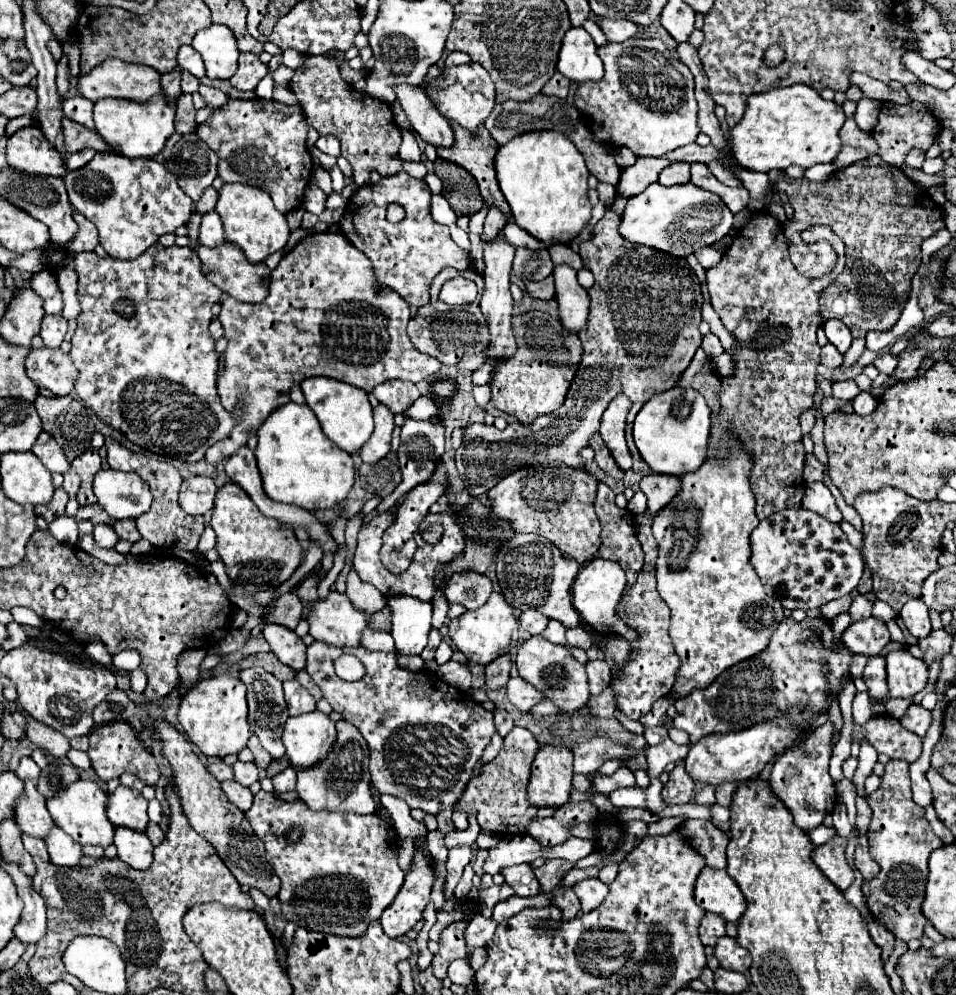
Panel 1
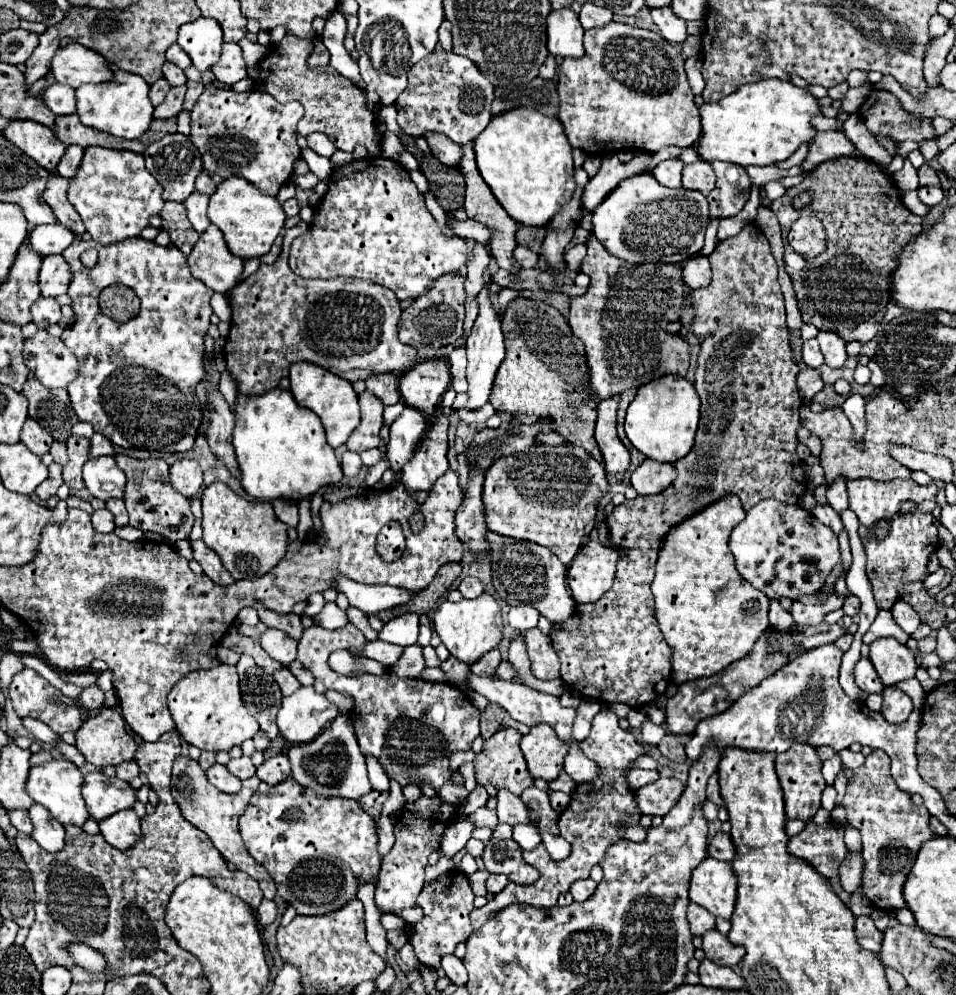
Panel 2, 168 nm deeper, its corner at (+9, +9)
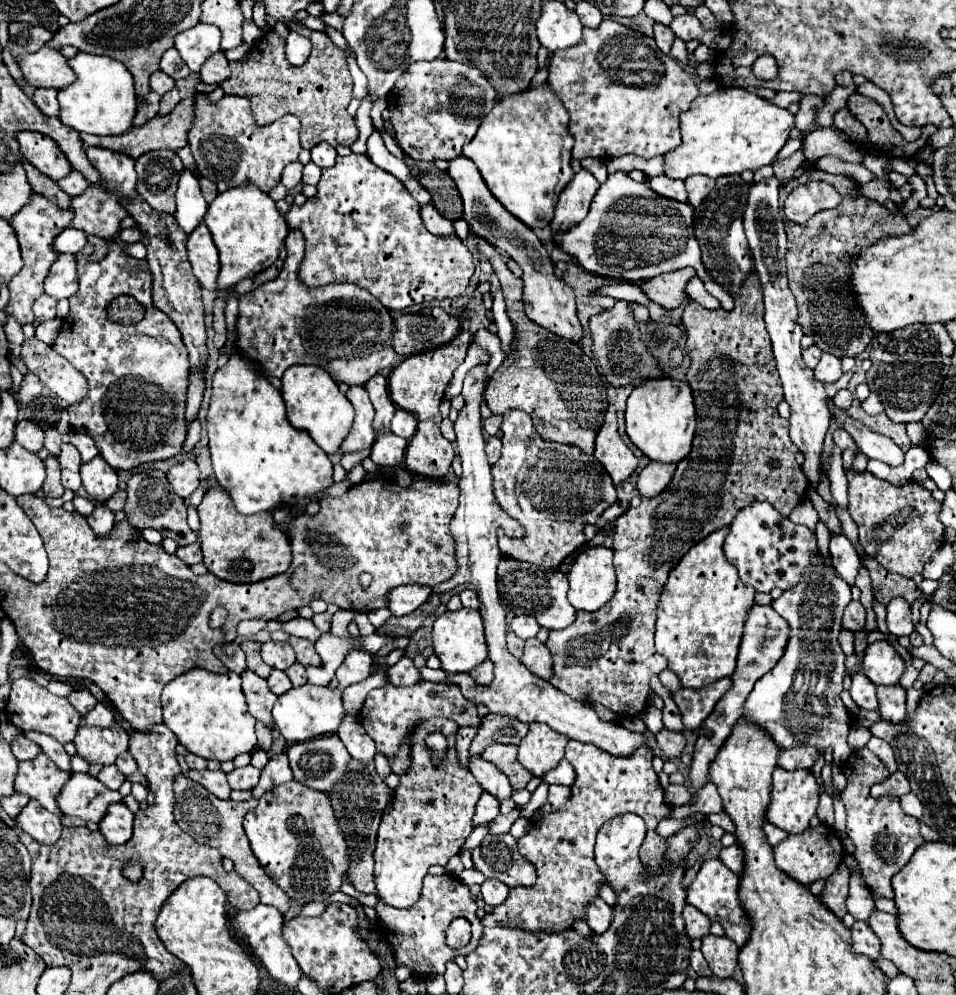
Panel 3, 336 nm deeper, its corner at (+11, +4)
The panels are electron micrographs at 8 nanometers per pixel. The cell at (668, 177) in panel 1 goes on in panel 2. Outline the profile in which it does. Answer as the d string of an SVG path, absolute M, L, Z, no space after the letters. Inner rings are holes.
M674 158L674 160L664 160L660 162L652 176L662 184L662 186L668 186L668 188L682 188L682 182L680 182L680 174L682 174L682 160L680 158Z

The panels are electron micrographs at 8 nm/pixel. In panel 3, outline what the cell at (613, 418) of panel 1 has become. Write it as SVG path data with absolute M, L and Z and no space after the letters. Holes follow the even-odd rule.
M610 405L606 413L606 421L596 437L596 451L594 457L604 465L608 475L616 485L622 485L638 467L636 455L628 449L628 445L622 441L618 433L616 423L616 411Z

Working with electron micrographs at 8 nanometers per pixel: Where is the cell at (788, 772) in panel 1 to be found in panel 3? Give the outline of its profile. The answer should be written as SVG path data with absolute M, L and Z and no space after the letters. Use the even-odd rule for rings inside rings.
M776 767L774 775L772 775L772 791L770 791L770 805L766 809L766 821L770 821L772 825L776 825L778 829L786 831L786 833L802 833L808 829L810 819L816 815L816 807L818 807L818 785L816 779L812 777L810 771L806 769L796 769L796 771L784 771L780 767Z

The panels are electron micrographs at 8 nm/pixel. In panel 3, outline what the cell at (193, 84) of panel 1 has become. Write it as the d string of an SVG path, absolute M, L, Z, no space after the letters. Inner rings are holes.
M156 71L156 73L150 77L150 89L156 91L158 95L168 93L172 87L174 87L174 79L168 77L164 71Z

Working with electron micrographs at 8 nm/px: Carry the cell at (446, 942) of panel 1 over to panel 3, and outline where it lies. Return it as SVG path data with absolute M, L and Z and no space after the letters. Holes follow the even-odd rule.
M446 873L444 875L426 875L422 895L410 909L394 909L394 907L382 903L380 899L374 909L378 915L378 927L380 927L382 935L386 937L386 941L390 943L396 963L408 967L414 975L424 975L424 977L444 975L444 965L448 961L454 961L458 955L466 957L470 951L474 951L474 947L478 945L478 939L482 937L482 929L484 929L480 925L480 919L476 917L478 907L472 901L470 889L464 883L460 883L460 879L446 875ZM456 917L464 917L472 923L472 939L462 949L450 949L446 945L446 927Z

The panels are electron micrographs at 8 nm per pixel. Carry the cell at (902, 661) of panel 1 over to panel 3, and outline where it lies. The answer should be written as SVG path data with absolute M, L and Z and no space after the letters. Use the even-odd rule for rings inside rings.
M874 641L866 647L862 667L872 683L896 685L904 673L904 659L896 653L892 643Z

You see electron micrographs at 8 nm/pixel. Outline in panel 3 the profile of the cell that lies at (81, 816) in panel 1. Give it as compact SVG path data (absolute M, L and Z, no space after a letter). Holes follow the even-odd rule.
M40 753L34 759L20 761L14 787L18 793L36 799L44 809L52 811L54 815L62 815L56 805L56 795L60 793L62 785L70 779L70 773L58 769L58 765Z

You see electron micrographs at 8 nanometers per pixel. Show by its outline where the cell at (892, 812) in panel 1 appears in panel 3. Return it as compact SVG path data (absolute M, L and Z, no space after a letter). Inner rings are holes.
M862 747L858 751L852 751L850 759L840 769L848 779L848 785L842 791L842 801L848 813L848 837L854 843L854 859L858 861L868 887L872 887L884 897L892 897L892 877L910 861L914 851L924 843L918 831L920 821L902 811L898 797L870 795L872 785L882 783L890 777L890 771L870 749Z

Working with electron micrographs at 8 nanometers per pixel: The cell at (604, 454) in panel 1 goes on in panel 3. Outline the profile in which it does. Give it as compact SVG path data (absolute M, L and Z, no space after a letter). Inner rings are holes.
M478 239L478 245L480 251L488 255L490 263L494 265L494 273L498 275L504 291L506 313L516 331L512 353L490 377L488 387L484 391L484 399L490 411L494 415L502 415L508 409L522 409L534 419L534 427L540 433L540 437L556 443L576 445L584 453L592 455L594 439L608 411L608 397L606 385L602 383L602 377L592 359L590 335L586 333L582 347L576 347L574 343L566 343L554 333L534 325L524 313L522 279L512 275L512 271L506 267L506 263L492 245L488 245L484 239Z

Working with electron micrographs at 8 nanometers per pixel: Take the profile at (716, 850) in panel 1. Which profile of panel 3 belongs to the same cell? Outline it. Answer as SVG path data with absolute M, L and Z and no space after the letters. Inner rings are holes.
M736 841L732 847L724 847L720 853L720 859L724 861L724 865L728 869L732 869L736 875L742 875L742 867L744 867L744 849L742 845Z

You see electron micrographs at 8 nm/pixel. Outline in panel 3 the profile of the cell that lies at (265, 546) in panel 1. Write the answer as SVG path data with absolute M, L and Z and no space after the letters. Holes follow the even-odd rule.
M210 487L198 505L200 515L200 545L204 565L216 577L230 583L256 583L284 573L292 563L292 549L288 537L268 511L258 515L242 515L236 511L226 489Z

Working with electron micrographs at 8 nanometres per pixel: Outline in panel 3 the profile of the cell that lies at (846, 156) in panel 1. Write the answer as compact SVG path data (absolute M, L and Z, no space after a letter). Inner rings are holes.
M802 149L796 151L794 155L790 155L788 159L776 159L776 161L772 163L774 175L784 183L784 181L788 181L788 179L792 177L792 173L802 165L802 161L804 161L804 153L802 153Z

